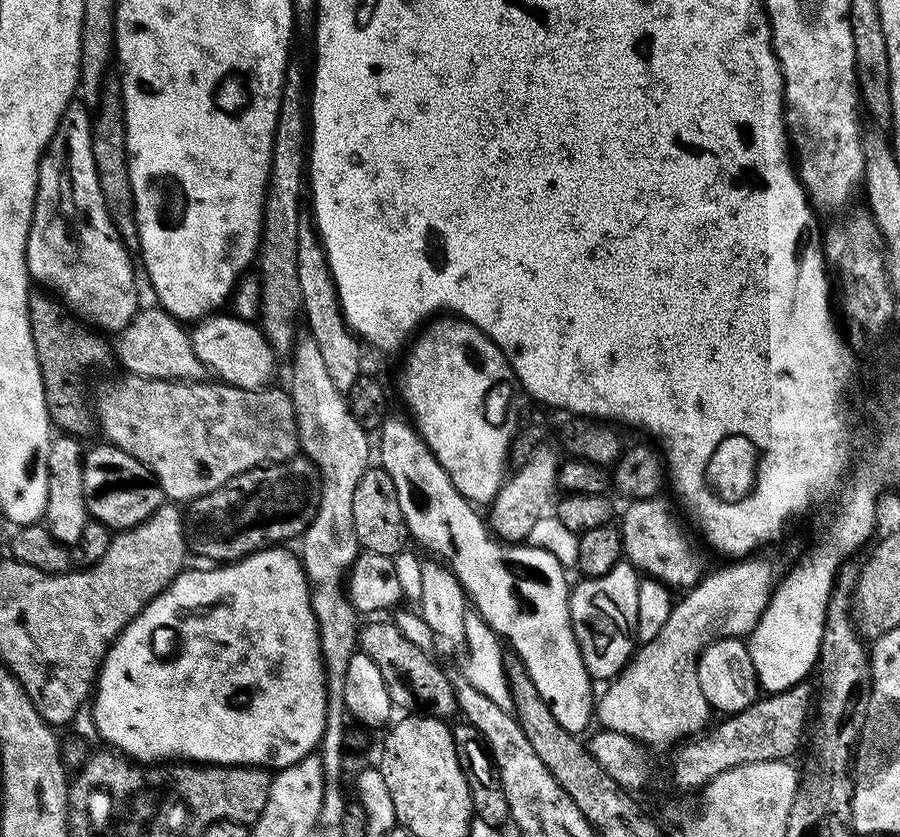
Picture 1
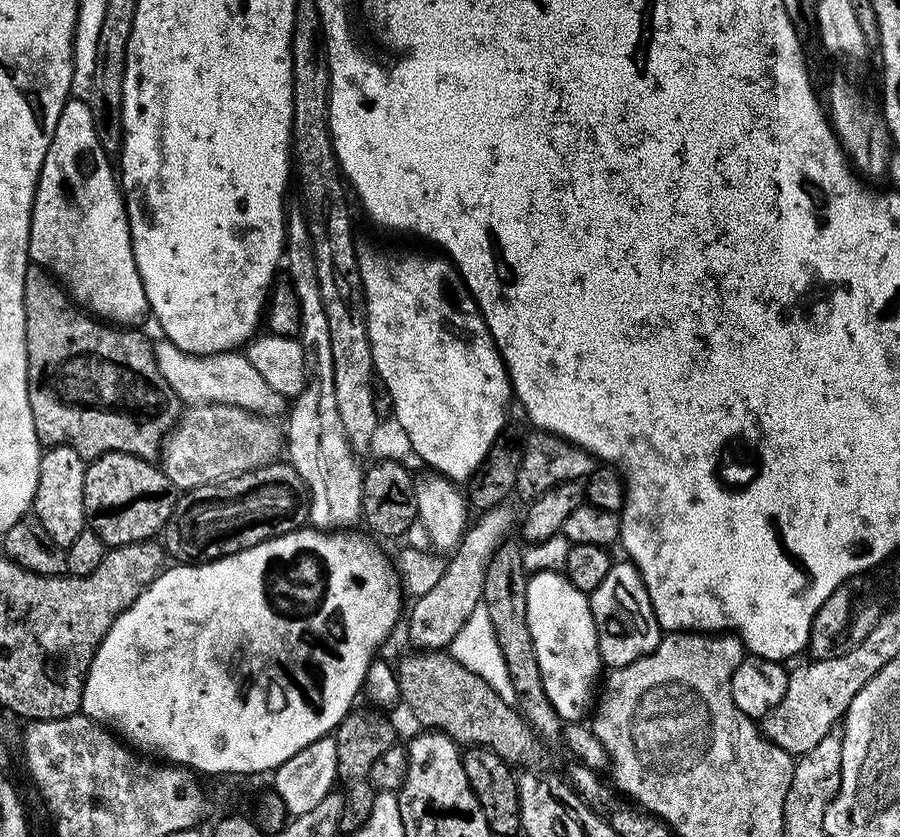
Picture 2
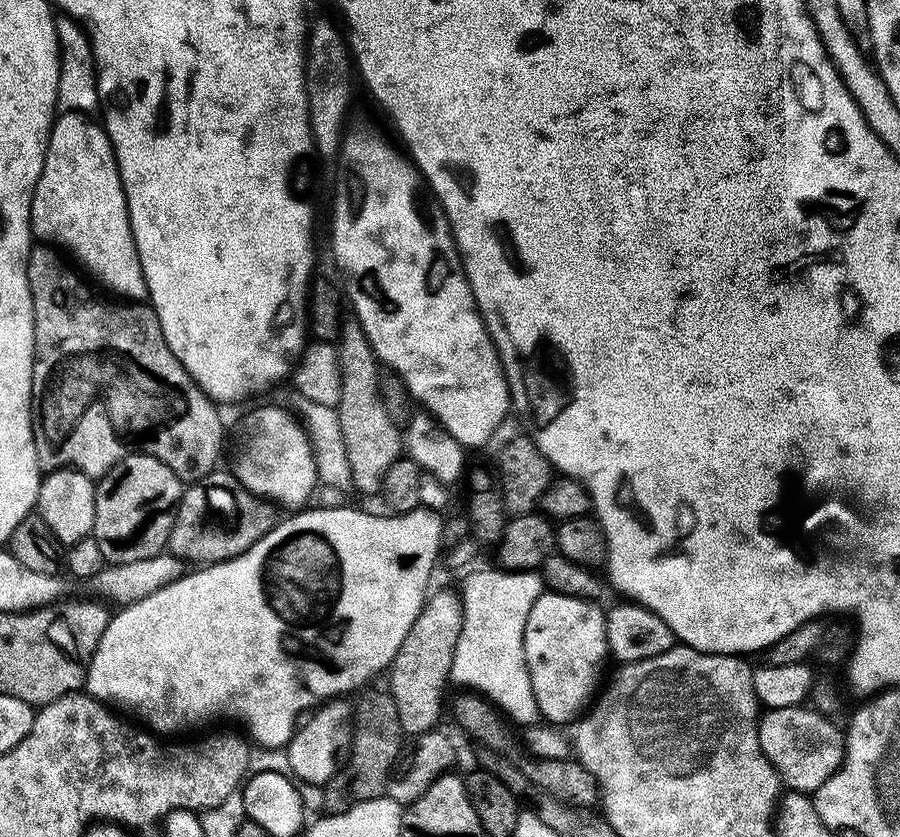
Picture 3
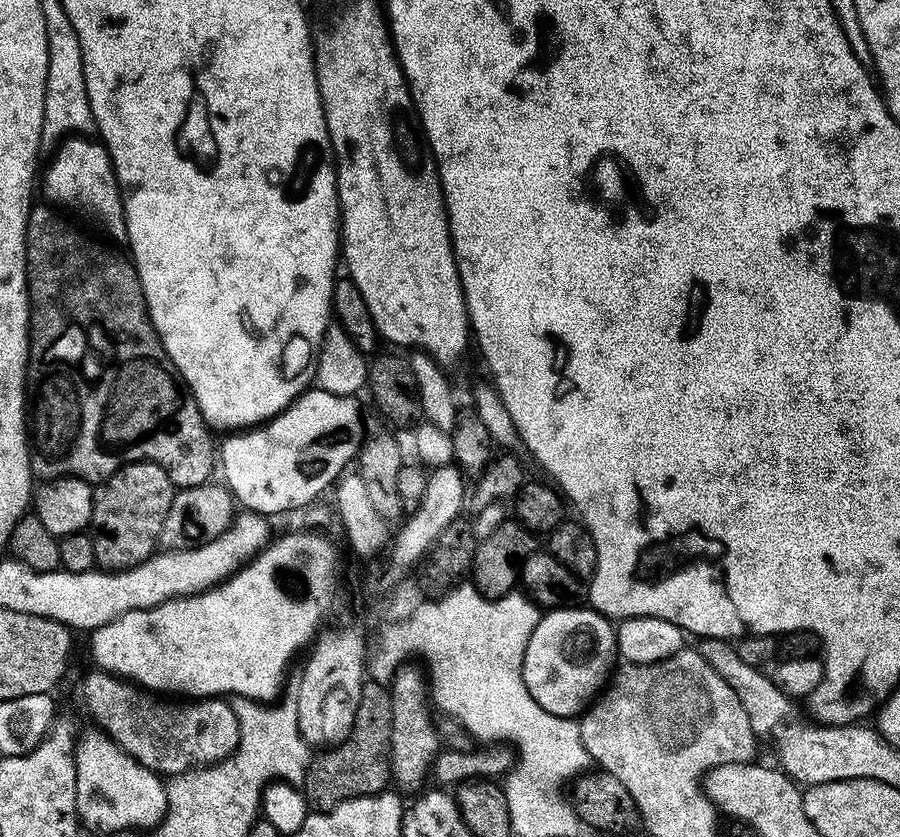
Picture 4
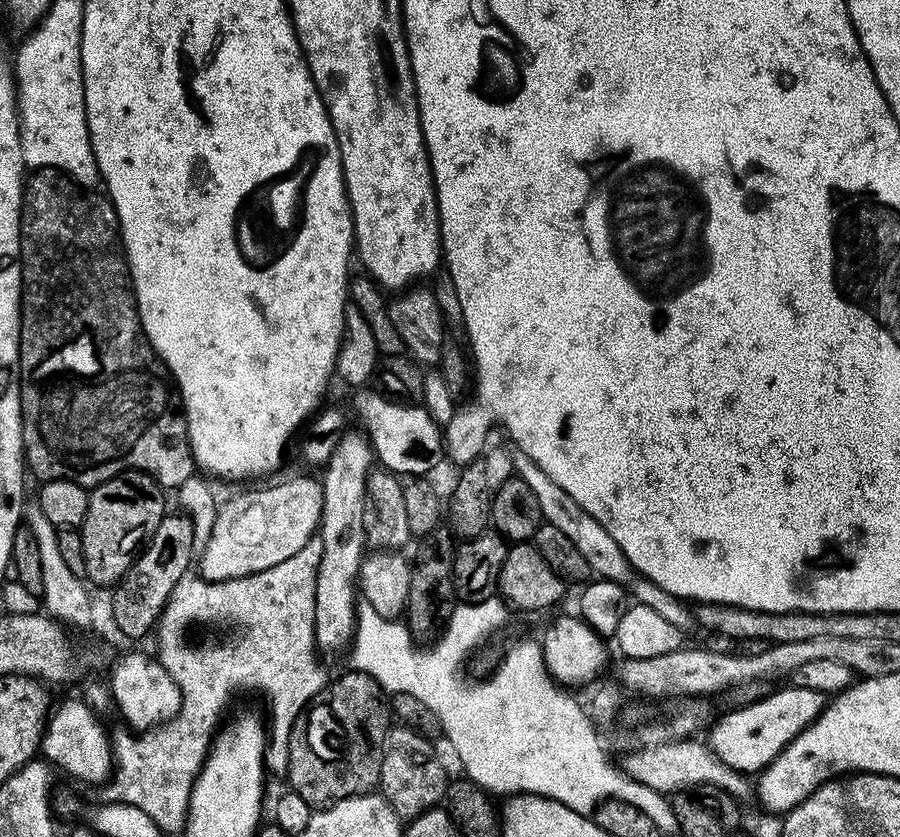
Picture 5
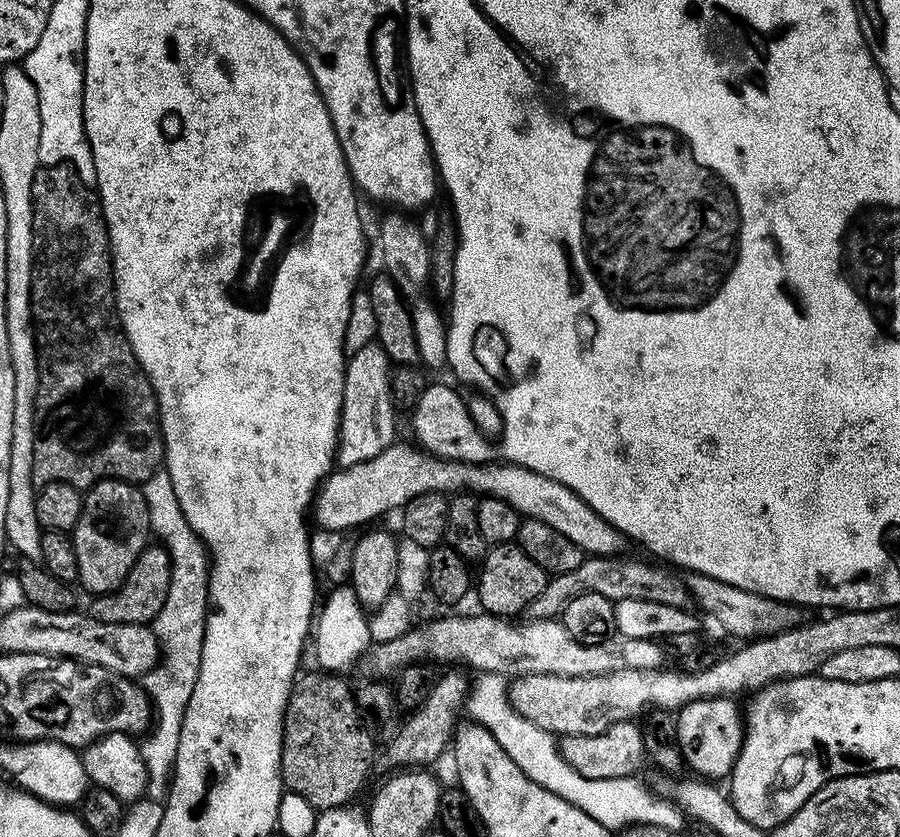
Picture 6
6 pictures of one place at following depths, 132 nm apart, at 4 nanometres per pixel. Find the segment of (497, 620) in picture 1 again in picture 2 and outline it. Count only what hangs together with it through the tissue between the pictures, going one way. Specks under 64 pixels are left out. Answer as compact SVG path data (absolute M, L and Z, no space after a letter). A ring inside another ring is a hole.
M541 569L528 579L526 602L527 621L547 698L561 720L577 723L591 707L596 690L594 684L602 669L591 601L563 573Z

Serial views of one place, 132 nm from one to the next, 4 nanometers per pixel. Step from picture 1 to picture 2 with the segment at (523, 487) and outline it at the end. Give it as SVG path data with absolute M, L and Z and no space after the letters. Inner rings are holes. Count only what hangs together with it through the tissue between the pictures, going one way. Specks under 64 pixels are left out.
M507 503L497 505L487 512L479 513L460 543L447 557L442 578L426 594L415 597L412 613L408 616L408 636L412 639L411 647L416 650L444 650L451 645L453 638L462 630L466 618L482 602L482 590L486 582L486 570L490 558L499 550L501 544L509 539L508 531L512 523L517 523L518 516L508 509Z

